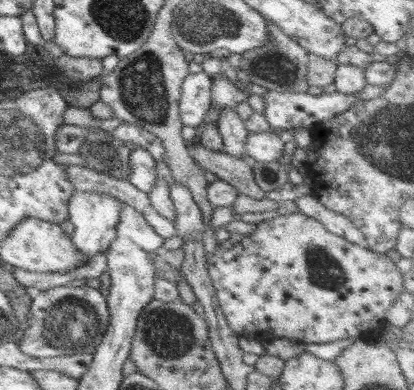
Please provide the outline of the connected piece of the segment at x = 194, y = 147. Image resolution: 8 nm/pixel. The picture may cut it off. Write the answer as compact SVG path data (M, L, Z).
M188 143L191 157L195 162L204 167L206 172L214 173L218 178L230 182L239 193L248 195L254 199L266 198L266 192L262 191L256 183L251 162L247 159L237 159L222 151L211 151L200 143Z

